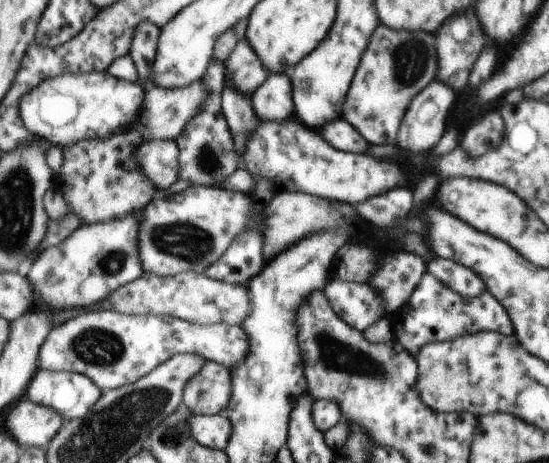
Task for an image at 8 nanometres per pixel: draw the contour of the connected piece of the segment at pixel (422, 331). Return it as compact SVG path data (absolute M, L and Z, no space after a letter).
M429 272L423 275L404 307L401 307L397 313L391 312L388 318L392 326L393 339L413 357L417 357L423 345L435 341L451 341L479 331L493 331L509 336L514 334L513 323L507 311L493 295L481 293L481 297L471 297L471 295L461 297L459 293L439 283L439 279L435 279Z

